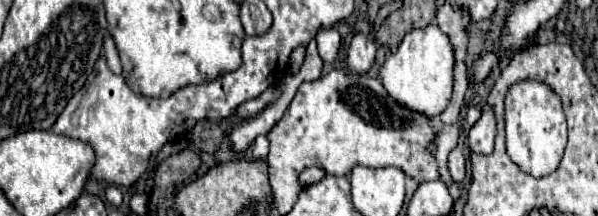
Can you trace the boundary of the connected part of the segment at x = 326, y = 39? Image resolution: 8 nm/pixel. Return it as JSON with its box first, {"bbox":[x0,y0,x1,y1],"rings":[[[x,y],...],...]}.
{"bbox":[316,28,342,63],"rings":[[[335,28],[322,29],[316,35],[318,53],[326,63],[332,63],[338,55],[342,38]]]}

